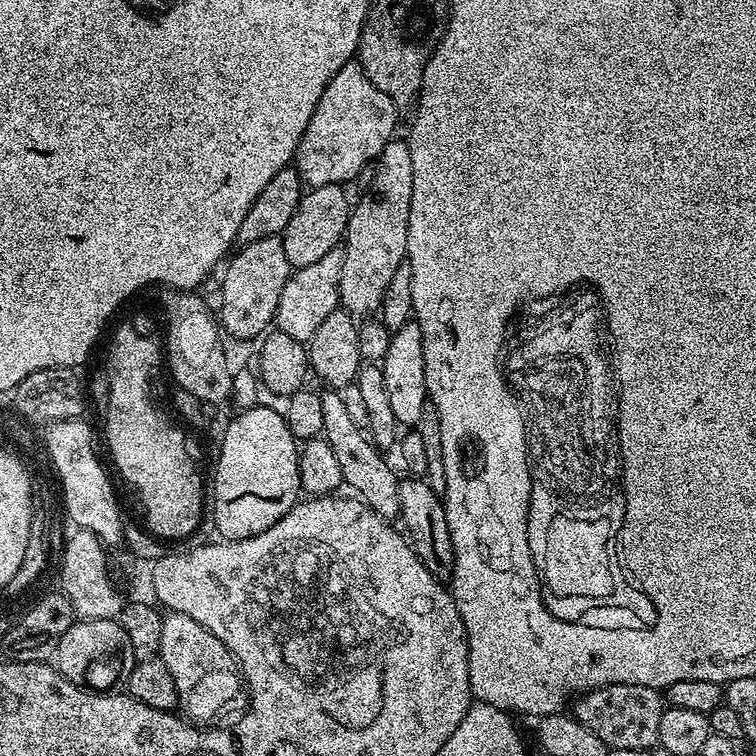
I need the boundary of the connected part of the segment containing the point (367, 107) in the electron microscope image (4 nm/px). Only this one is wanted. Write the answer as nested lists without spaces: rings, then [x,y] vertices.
[[[355,59],[346,61],[338,74],[330,78],[322,98],[318,98],[318,106],[296,148],[294,167],[300,173],[301,181],[313,188],[327,184],[347,185],[358,174],[358,170],[362,170],[366,162],[380,156],[388,141],[397,135],[396,116],[398,110],[394,102],[386,98],[386,94],[382,94],[382,90],[378,90],[378,86],[374,86],[370,78],[366,78],[362,66]]]

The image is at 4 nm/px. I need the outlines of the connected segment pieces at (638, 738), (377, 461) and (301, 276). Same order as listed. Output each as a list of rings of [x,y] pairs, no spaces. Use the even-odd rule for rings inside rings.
[[[611,684],[577,695],[570,712],[578,722],[582,722],[582,726],[594,730],[594,734],[598,734],[598,738],[602,738],[602,742],[609,748],[651,750],[658,744],[658,722],[662,722],[665,707],[665,697],[655,688]]]
[[[324,390],[319,395],[322,402],[322,439],[328,443],[330,450],[334,450],[338,466],[342,469],[344,484],[352,487],[356,491],[353,493],[371,506],[379,516],[399,517],[398,476],[392,473],[391,466],[384,461],[385,453],[372,443],[365,429],[360,428],[358,422],[354,422],[354,418],[350,418],[339,391]]]
[[[343,247],[330,250],[326,258],[313,262],[311,266],[295,269],[289,276],[286,286],[282,286],[282,298],[278,298],[278,310],[274,321],[279,331],[290,334],[290,338],[298,338],[307,342],[318,330],[318,325],[329,314],[340,307],[340,283],[342,282]]]

